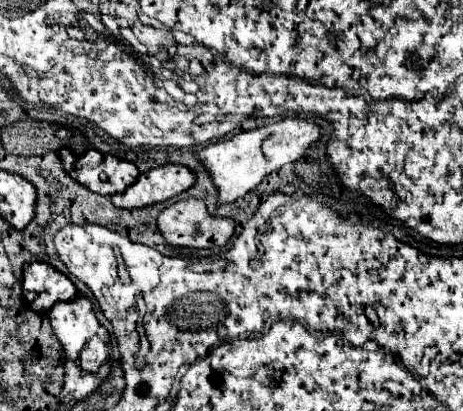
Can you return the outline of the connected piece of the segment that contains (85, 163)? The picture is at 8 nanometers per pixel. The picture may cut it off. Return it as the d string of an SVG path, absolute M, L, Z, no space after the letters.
M63 147L59 149L59 159L71 179L101 195L123 193L139 177L133 163L121 161L113 155L103 155L95 149L87 149L83 155L73 155L71 149Z

